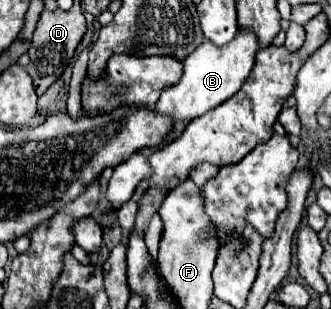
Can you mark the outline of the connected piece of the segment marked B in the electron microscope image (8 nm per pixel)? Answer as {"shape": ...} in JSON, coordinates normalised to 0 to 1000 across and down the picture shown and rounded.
{"shape":[[[722,100],[710,126],[698,126],[698,139],[674,152],[650,152],[650,139],[637,133],[613,133],[607,152],[595,152],[553,197],[559,230],[553,230],[547,262],[523,282],[505,282],[486,301],[486,320],[474,327],[468,359],[511,372],[523,392],[535,385],[583,392],[589,379],[607,379],[631,353],[668,340],[680,320],[698,320],[728,288],[728,275],[740,269],[740,256],[752,249],[764,223],[770,172],[776,172],[770,113],[758,113],[752,100]]]}

